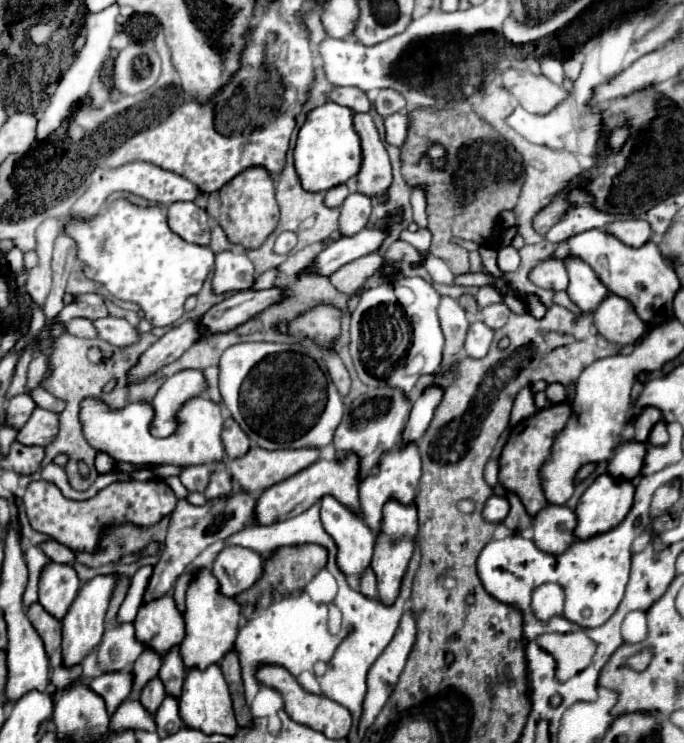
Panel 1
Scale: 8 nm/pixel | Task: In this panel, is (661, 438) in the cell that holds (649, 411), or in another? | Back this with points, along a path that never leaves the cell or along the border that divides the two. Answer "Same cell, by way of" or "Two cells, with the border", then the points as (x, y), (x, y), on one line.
Two cells, with the border (647, 443), (648, 436), (650, 435), (652, 428), (658, 422), (660, 422), (660, 420), (663, 419)

